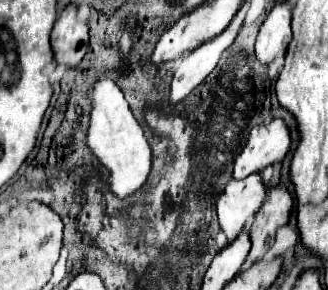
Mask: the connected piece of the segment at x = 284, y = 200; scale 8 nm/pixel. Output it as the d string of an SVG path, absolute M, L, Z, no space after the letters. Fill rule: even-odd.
M275 187L269 191L263 207L255 215L255 221L251 223L249 229L251 251L243 263L243 269L247 269L251 263L257 263L259 259L265 257L265 253L269 251L275 239L277 229L287 225L291 207L293 207L293 197L285 187Z

